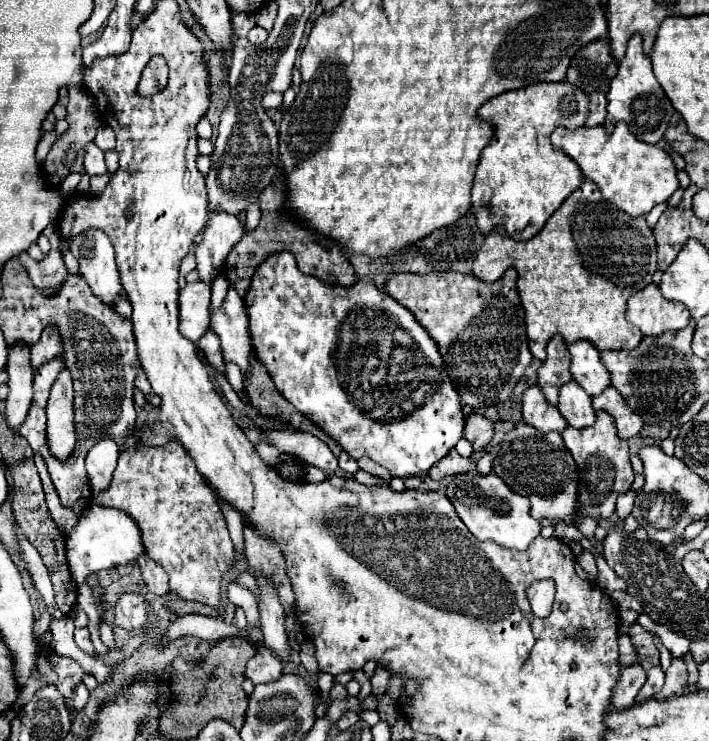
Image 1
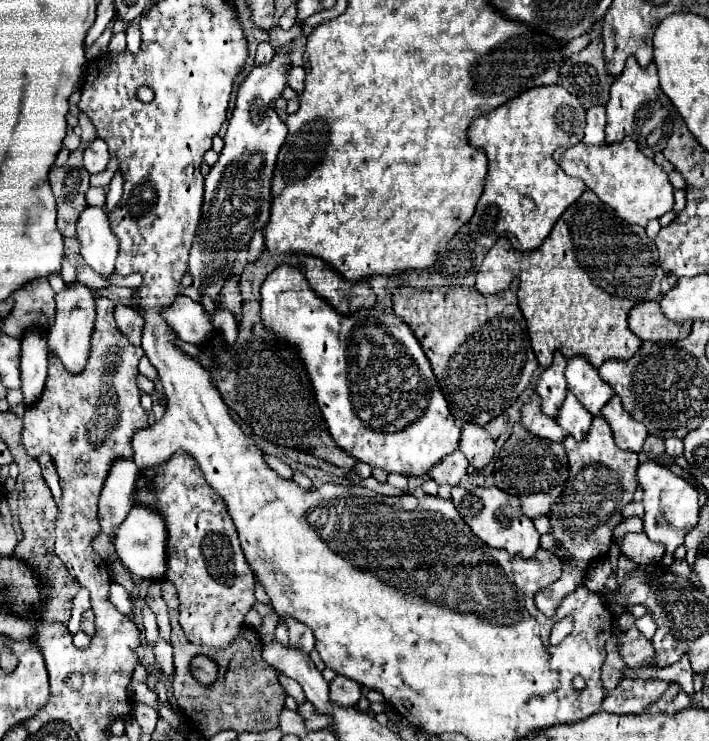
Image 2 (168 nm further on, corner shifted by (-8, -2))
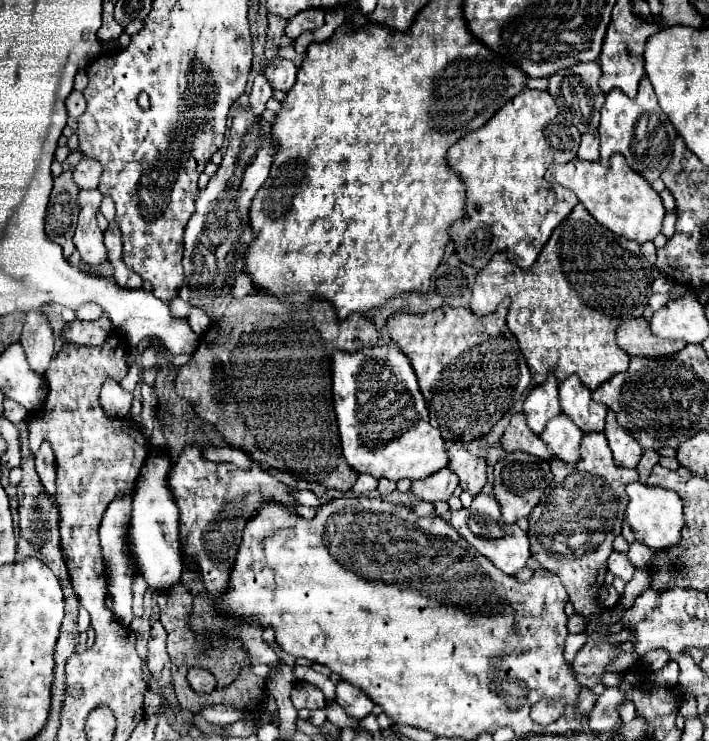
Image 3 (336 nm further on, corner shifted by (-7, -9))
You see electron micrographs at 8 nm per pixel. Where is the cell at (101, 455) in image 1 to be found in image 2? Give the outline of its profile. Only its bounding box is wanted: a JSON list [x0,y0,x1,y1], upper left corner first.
[99,460,139,536]

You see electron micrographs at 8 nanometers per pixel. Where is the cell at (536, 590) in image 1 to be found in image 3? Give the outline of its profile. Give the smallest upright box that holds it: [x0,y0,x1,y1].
[528,433,638,623]

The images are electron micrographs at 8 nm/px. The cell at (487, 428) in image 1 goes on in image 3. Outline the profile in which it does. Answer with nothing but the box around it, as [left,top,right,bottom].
[448,441,486,495]

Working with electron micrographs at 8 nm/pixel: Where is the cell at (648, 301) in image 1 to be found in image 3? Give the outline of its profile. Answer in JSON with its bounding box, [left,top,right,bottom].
[616,317,686,357]

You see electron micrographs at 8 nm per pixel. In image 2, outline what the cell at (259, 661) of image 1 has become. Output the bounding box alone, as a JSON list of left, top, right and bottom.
[279,674,305,704]

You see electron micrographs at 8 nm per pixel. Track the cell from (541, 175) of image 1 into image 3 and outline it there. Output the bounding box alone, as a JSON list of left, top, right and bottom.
[448,89,580,269]

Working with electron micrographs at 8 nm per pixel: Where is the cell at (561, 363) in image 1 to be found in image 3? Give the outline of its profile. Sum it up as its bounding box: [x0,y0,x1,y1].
[524,373,562,433]

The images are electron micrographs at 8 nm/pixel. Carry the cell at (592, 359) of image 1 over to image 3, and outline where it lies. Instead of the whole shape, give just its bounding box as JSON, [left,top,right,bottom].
[560,375,608,433]

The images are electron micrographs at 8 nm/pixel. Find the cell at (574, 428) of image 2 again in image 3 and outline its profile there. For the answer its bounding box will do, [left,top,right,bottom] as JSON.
[540,413,584,463]

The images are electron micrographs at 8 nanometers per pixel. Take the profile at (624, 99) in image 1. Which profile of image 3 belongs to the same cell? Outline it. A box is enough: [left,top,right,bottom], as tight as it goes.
[600,75,676,183]

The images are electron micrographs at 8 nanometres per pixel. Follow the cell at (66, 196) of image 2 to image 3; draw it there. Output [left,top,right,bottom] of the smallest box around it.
[46,167,80,257]

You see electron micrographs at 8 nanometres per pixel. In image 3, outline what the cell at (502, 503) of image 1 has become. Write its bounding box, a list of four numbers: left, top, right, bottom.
[450,493,532,575]

